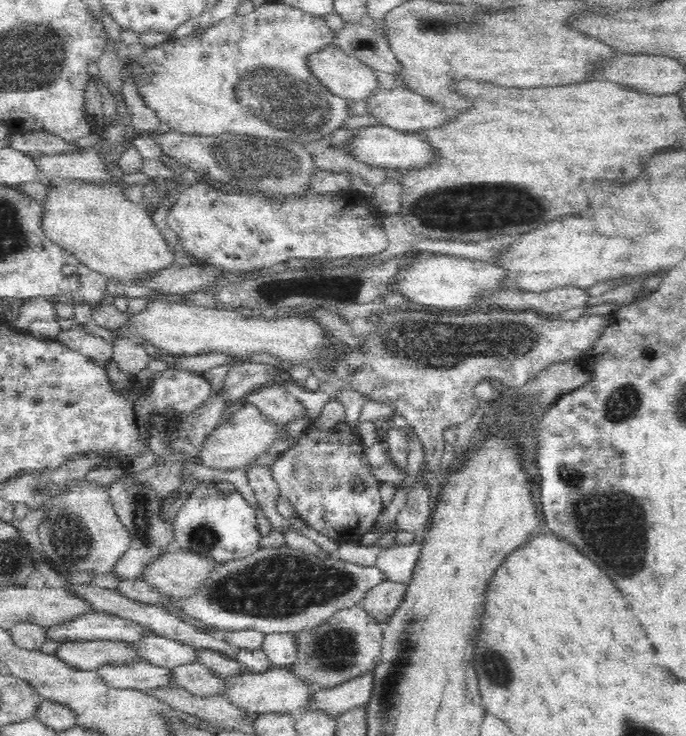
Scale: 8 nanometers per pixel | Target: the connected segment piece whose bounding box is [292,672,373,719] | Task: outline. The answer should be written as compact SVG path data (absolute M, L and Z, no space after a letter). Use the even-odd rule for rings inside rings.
M364 672L362 676L334 688L314 689L305 708L292 711L292 714L296 716L308 711L318 711L337 719L353 708L365 706L370 700L372 685L371 674Z

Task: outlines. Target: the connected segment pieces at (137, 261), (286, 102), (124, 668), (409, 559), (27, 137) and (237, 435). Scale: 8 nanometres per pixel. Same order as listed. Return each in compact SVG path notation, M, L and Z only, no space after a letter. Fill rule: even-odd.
M59 178L57 181L46 180L44 183L47 183L47 191L42 204L42 232L59 247L72 253L88 268L102 272L108 280L117 278L122 282L133 284L138 277L145 275L148 271L174 264L174 251L168 248L162 231L156 227L151 215L141 202L128 200L120 181L94 183L94 181L78 178Z
M264 2L261 5L257 4L250 14L240 16L240 14L234 13L232 16L227 16L219 20L215 25L210 25L207 29L192 32L190 35L175 39L171 38L161 44L152 46L152 48L146 47L138 56L127 62L126 71L129 72L129 76L126 76L126 83L131 83L136 87L138 94L142 97L143 103L153 112L156 112L161 122L167 123L172 131L200 136L216 136L223 132L231 132L252 136L262 135L264 137L274 137L282 140L288 139L301 144L312 142L328 136L331 132L338 130L338 128L342 128L344 122L352 117L348 113L347 104L345 104L347 99L338 98L330 94L310 74L307 67L306 57L311 52L316 52L318 49L330 45L333 32L334 30L323 21L321 16L304 12L284 3Z
M146 661L113 665L108 663L95 670L100 678L111 687L131 688L149 692L154 687L173 684L171 669L152 666Z
M419 538L412 544L393 544L378 552L374 566L382 572L386 580L407 583L411 579L420 549Z
M28 131L25 133L8 134L7 146L36 158L39 154L54 154L78 149L74 143L68 143L57 134L48 131Z
M240 404L233 410L230 420L224 420L203 440L202 448L198 452L198 464L204 468L214 470L232 470L242 465L250 465L258 461L259 455L268 453L269 448L278 442L278 423L262 415L254 404Z

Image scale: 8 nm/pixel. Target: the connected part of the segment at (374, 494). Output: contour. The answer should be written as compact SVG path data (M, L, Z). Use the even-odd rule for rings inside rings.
M309 419L309 425L290 440L288 448L269 466L279 495L293 506L297 516L340 544L357 543L363 534L374 530L377 516L385 508L378 491L380 480L368 469L371 465L360 437L346 421L322 431ZM354 478L364 481L365 492L354 488Z

